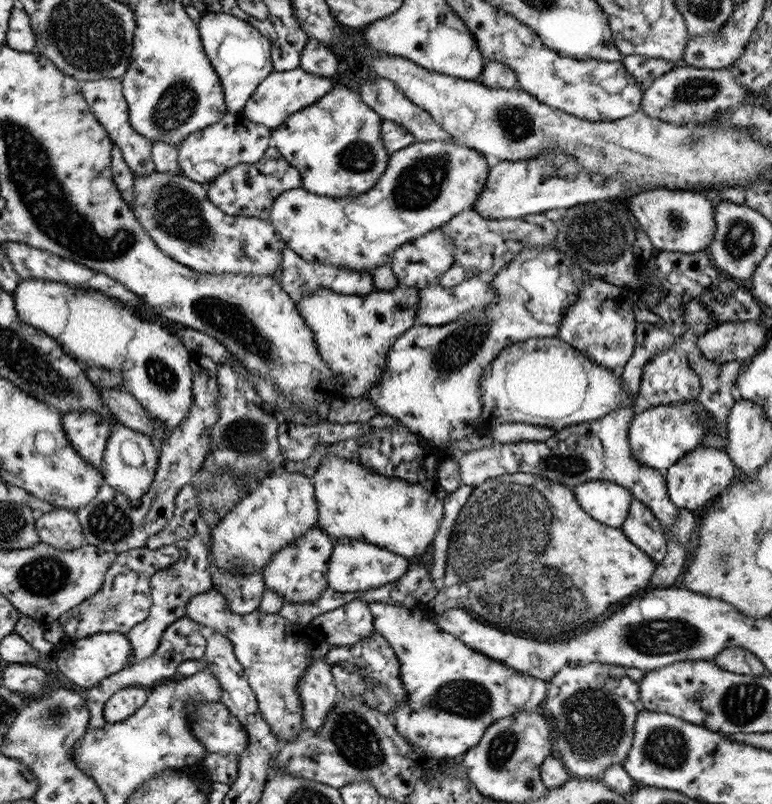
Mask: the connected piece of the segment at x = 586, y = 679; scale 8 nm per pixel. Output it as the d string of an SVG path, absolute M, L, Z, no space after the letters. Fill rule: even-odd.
M597 662L575 666L575 668L565 666L559 668L559 672L555 672L546 683L545 704L541 706L541 712L545 714L545 718L551 720L553 750L568 774L579 780L581 778L600 780L607 766L623 764L627 752L631 750L635 716L644 709L638 695L638 682L625 675L625 668Z

